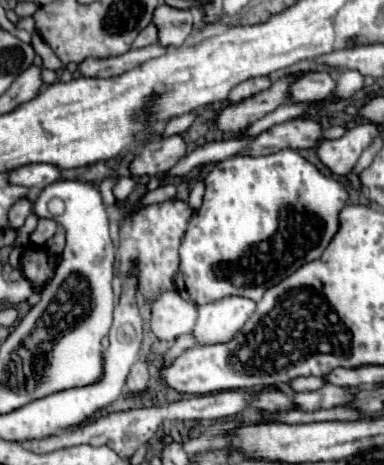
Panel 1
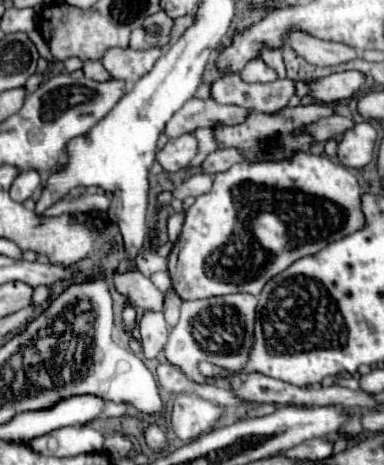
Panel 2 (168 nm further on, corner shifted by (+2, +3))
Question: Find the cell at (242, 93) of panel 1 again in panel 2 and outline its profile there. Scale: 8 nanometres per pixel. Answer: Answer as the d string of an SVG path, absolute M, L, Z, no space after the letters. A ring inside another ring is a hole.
M253 59L249 61L243 71L241 71L241 79L243 81L249 81L249 83L269 83L269 81L275 81L277 79L277 73L263 63L263 59Z

